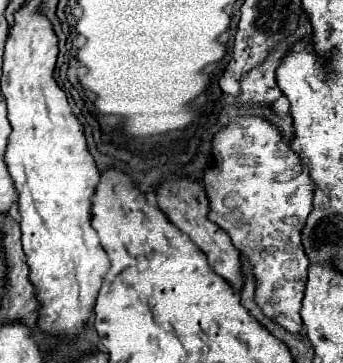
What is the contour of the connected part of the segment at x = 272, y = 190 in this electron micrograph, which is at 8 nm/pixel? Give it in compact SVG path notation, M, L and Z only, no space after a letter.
M241 116L231 120L221 132L213 136L213 164L205 170L205 190L211 206L211 220L219 224L229 236L237 250L249 258L257 276L257 294L255 300L277 324L287 328L289 332L303 330L303 322L299 316L303 290L307 282L307 266L309 260L301 246L301 228L313 208L311 204L311 178L307 168L299 162L295 152L281 142L281 136L273 124L263 118Z

